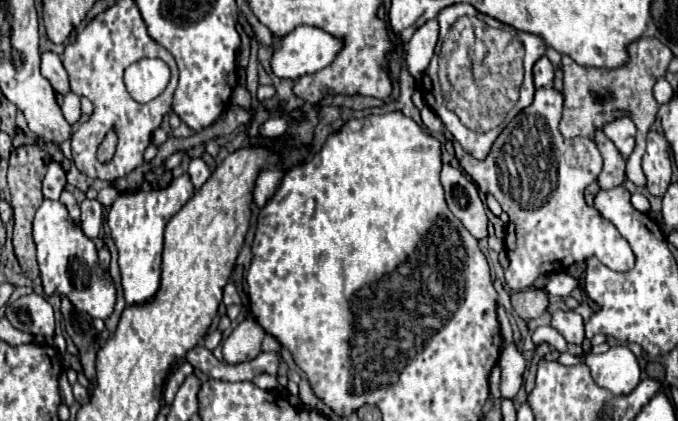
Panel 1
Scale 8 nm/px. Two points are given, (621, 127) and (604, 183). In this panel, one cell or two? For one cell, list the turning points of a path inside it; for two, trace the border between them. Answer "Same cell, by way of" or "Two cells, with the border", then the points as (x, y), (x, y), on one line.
Two cells, with the border (602, 129), (604, 131), (604, 134), (607, 136), (607, 139), (610, 139), (616, 145), (617, 151), (620, 151), (620, 154), (626, 160), (628, 160)

